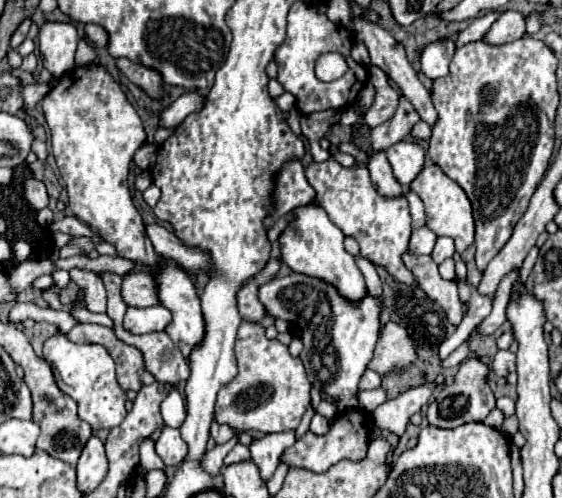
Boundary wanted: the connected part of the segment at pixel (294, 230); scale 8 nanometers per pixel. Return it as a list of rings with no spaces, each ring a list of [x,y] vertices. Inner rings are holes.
[[[304,205],[294,209],[294,221],[282,231],[280,245],[282,245],[282,263],[286,263],[292,271],[322,279],[338,289],[338,293],[350,301],[362,301],[368,291],[364,277],[356,265],[356,259],[346,253],[344,249],[344,233],[328,219],[326,211],[316,205]]]

